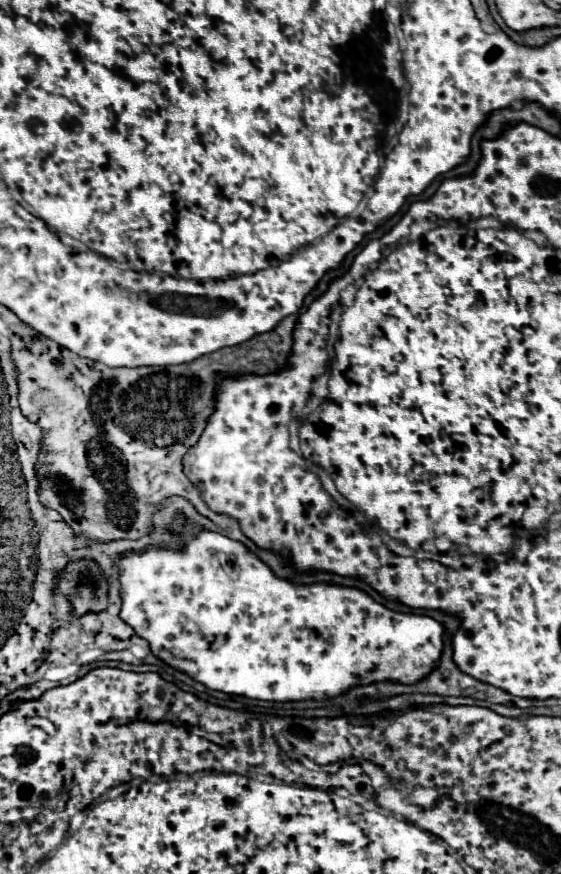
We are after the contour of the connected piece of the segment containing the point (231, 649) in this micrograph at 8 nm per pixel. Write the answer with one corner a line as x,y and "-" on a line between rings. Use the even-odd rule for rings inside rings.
200,533
196,539
190,541
188,549
184,551
168,551
168,549
148,549
140,555
128,553
120,559
120,583
122,583
122,611
120,617
142,637
150,643
152,653
162,659
164,663
192,675
196,681
204,683
210,689
218,689
224,693
244,695
250,699
264,699
264,701
302,701
302,699
322,699
322,697
336,697
350,689
352,685
372,683
372,681
400,681
400,683
416,683
424,675
428,675
436,665
438,657
442,653
442,625
436,623
430,617
424,615
412,615
412,613
396,613
386,609
384,605
376,603
372,597
358,589
346,589
326,583
316,585
290,585
284,579
278,579
272,575
272,571
256,559
252,553
248,553
240,543
230,541
228,537
220,533
-
182,619
192,621
198,627
198,633
188,633
182,629
-
218,639
216,649
212,649
212,641

